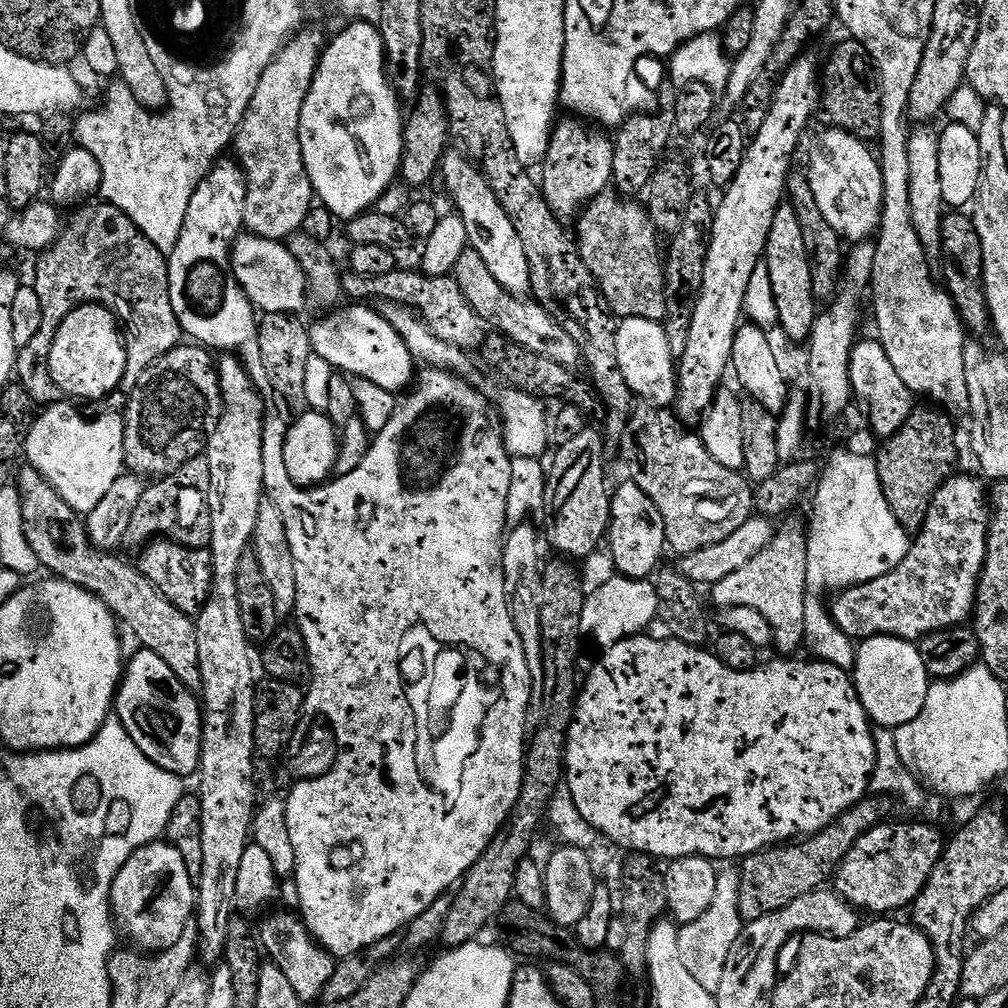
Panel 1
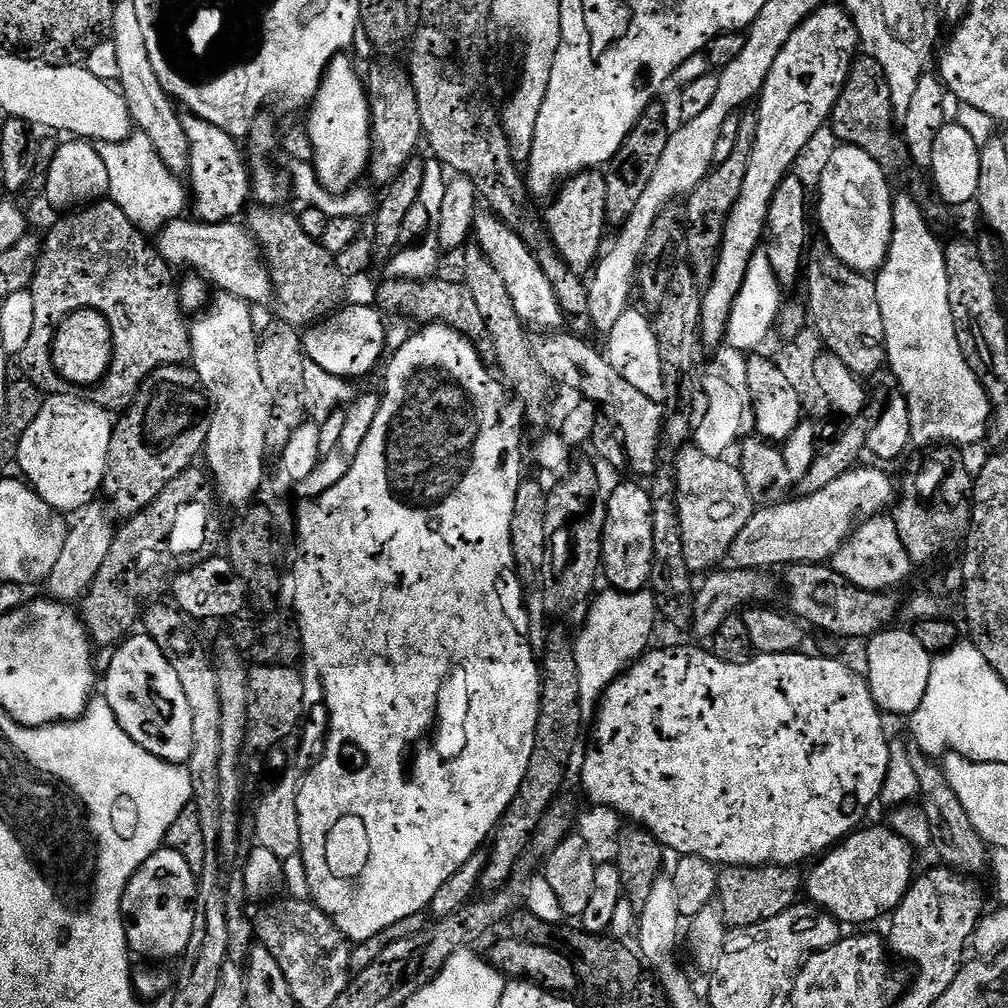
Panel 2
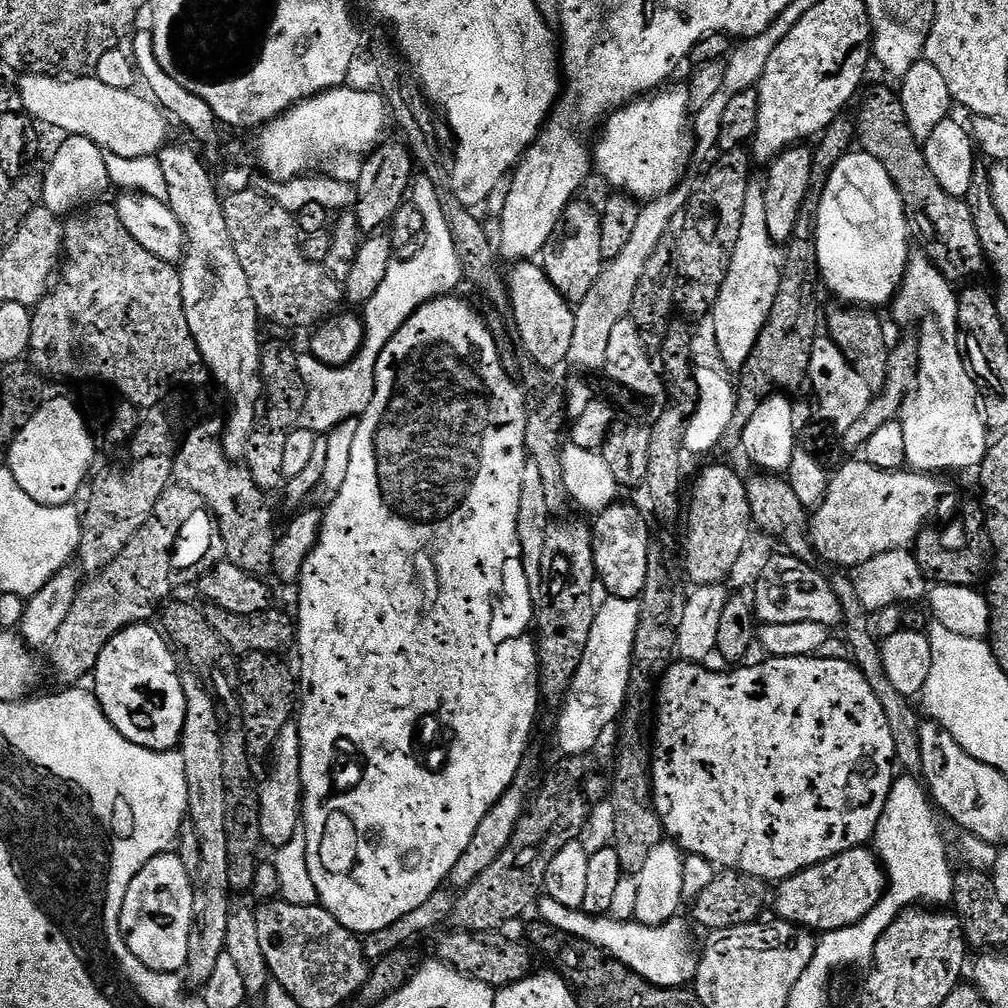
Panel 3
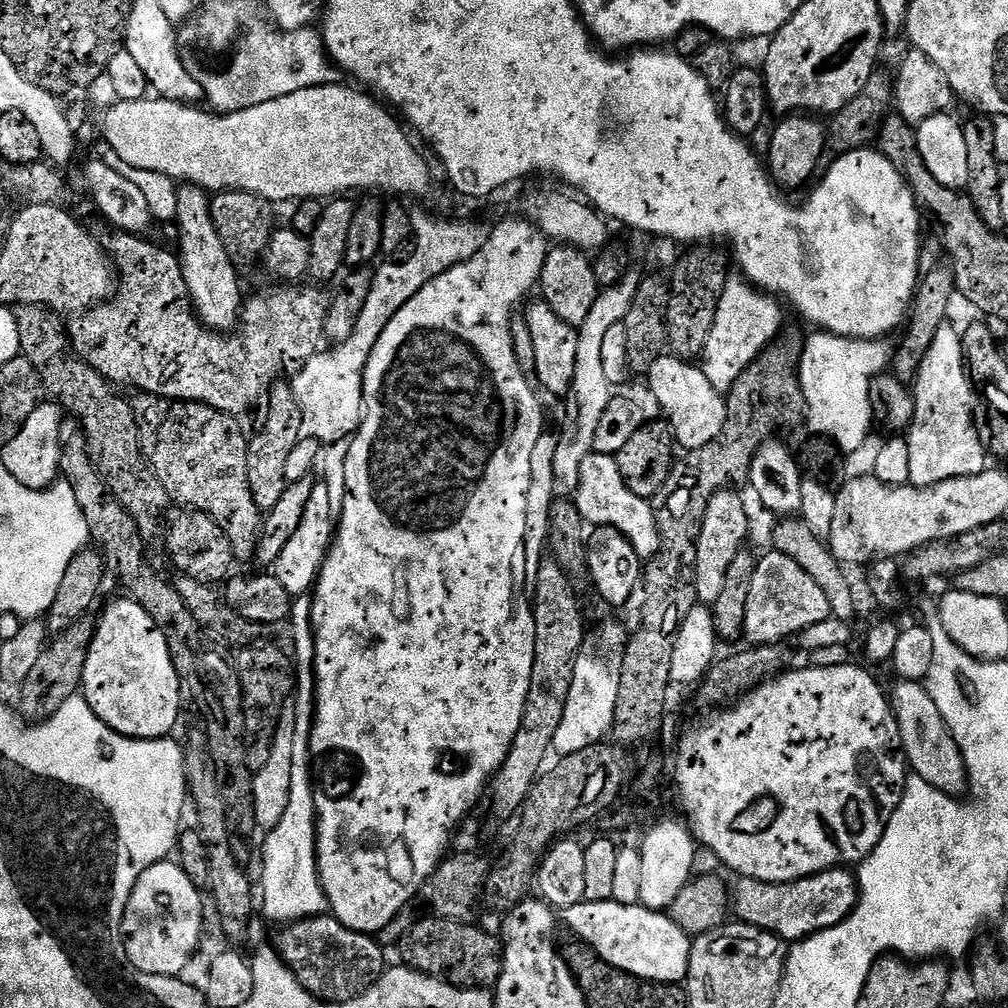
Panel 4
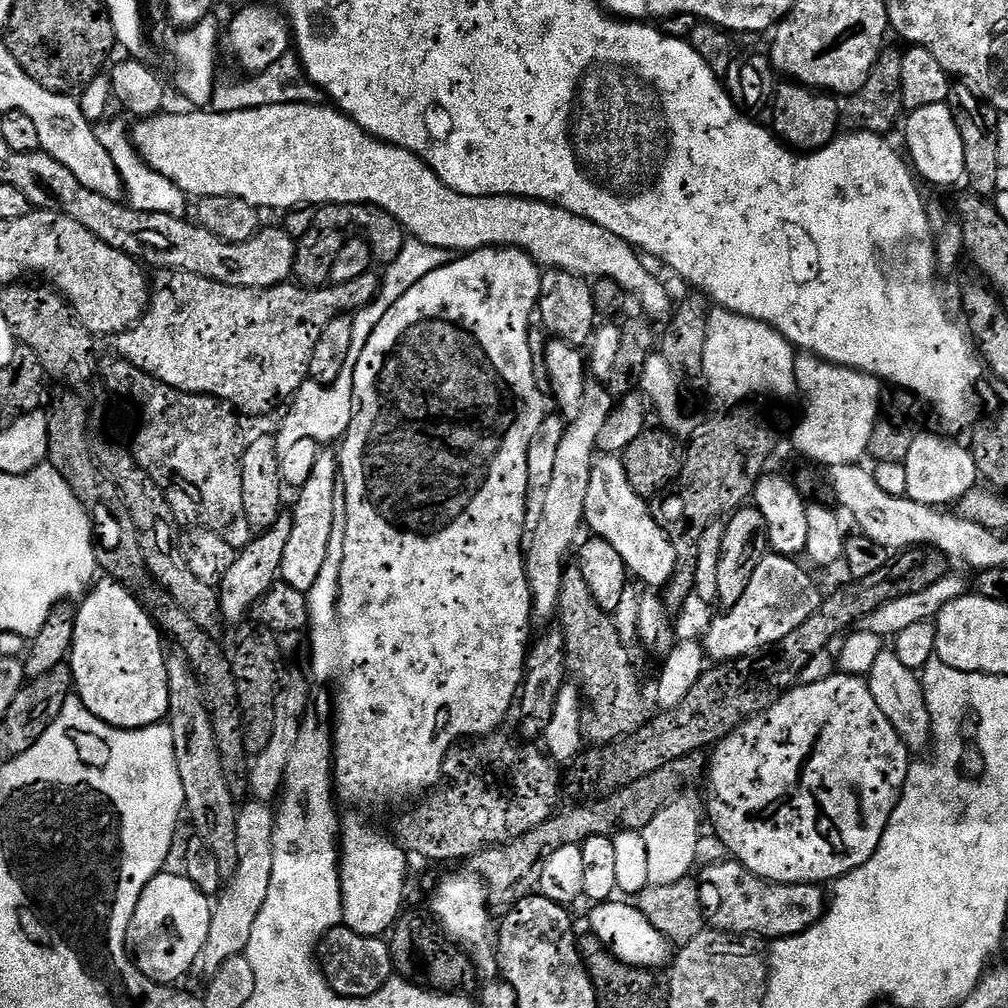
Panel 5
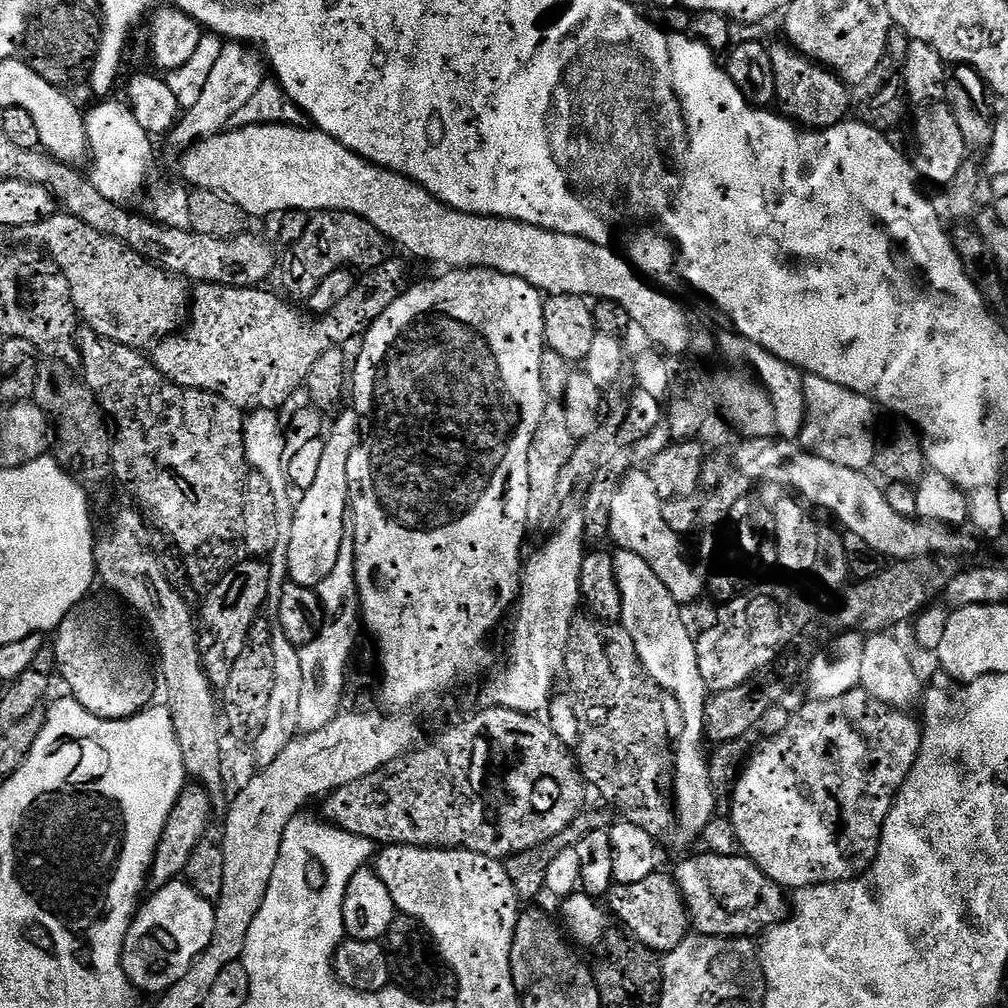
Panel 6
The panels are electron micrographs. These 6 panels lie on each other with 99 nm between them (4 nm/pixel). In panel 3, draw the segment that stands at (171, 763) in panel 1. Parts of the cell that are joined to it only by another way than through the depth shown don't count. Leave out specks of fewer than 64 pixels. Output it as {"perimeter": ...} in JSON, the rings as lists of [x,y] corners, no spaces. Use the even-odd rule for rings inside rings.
{"perimeter":[[[148,622],[135,624],[114,634],[114,638],[106,642],[106,650],[102,650],[96,663],[94,691],[96,701],[102,706],[106,718],[112,723],[114,730],[122,734],[122,738],[155,752],[171,752],[180,742],[186,718],[186,698],[182,694],[181,669],[176,668],[176,660],[172,657],[173,649],[162,635],[161,629],[151,628],[152,626]]]}

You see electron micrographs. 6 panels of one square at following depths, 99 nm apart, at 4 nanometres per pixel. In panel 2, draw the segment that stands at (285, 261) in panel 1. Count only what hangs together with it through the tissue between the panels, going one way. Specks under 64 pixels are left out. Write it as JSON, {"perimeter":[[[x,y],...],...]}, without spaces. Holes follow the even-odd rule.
{"perimeter":[[[181,218],[165,224],[159,229],[158,236],[159,254],[168,265],[195,270],[215,287],[217,284],[223,293],[247,300],[252,306],[264,304],[267,300],[269,303],[273,299],[274,273],[255,236],[243,223],[206,224],[192,218]]]}

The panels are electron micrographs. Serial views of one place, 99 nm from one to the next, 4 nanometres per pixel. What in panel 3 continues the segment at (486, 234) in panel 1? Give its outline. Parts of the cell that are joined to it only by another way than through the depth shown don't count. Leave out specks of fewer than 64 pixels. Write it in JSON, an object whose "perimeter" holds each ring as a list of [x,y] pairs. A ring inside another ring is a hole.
{"perimeter":[[[516,262],[511,267],[512,273],[506,276],[508,302],[516,332],[528,351],[527,359],[543,368],[556,370],[560,363],[568,360],[570,341],[574,339],[576,313],[573,305],[558,294],[558,290],[554,290],[539,263]]]}

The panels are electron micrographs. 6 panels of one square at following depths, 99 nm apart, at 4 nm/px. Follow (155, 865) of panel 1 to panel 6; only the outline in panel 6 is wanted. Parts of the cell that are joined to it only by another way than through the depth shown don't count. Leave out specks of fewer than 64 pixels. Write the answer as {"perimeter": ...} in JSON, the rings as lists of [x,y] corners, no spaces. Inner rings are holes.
{"perimeter":[[[173,882],[165,888],[157,888],[153,896],[143,901],[132,924],[128,927],[128,937],[124,940],[124,969],[135,988],[141,993],[156,992],[162,994],[170,986],[174,986],[190,970],[190,966],[210,946],[210,938],[214,934],[216,909],[213,901],[202,898],[187,882]]]}

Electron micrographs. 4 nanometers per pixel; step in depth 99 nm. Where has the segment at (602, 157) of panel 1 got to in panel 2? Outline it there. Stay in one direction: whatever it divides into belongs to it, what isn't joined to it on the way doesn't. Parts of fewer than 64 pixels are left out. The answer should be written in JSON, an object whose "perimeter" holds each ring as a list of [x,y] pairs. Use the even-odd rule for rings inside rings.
{"perimeter":[[[589,170],[572,177],[555,193],[551,201],[552,209],[548,212],[546,230],[552,243],[556,245],[556,251],[564,257],[573,272],[581,274],[587,273],[597,263],[605,243],[606,179],[600,174],[599,171]]]}

